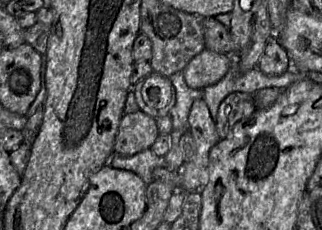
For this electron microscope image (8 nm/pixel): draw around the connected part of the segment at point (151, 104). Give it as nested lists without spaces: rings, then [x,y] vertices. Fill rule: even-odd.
[[[153,71],[132,88],[140,111],[154,119],[170,115],[176,97],[175,88],[167,76]]]

